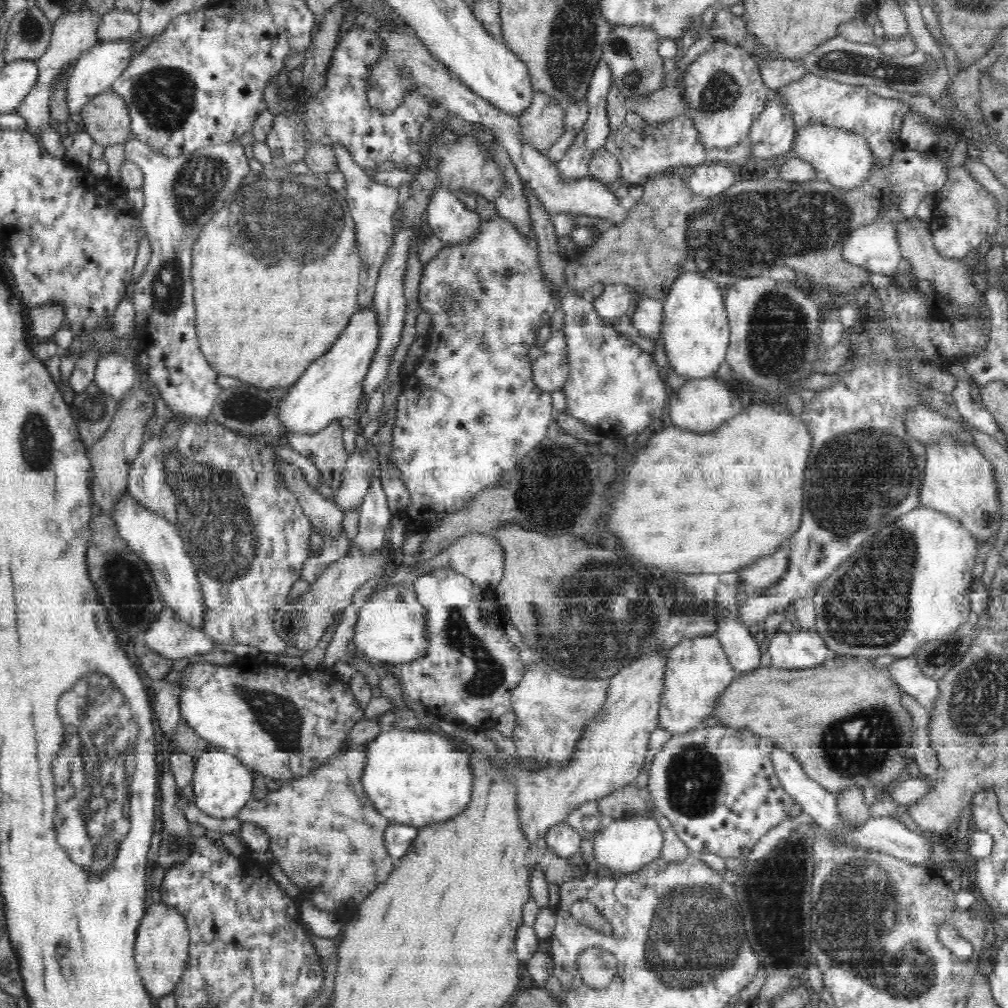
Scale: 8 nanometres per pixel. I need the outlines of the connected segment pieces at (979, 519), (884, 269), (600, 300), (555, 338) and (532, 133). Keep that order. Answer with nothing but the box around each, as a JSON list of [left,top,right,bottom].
[[921,439,1002,545],[842,200,903,276],[593,283,631,321],[532,329,569,393],[514,92,565,152]]

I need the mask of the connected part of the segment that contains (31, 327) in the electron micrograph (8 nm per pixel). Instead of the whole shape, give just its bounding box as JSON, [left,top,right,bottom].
[24,303,65,345]

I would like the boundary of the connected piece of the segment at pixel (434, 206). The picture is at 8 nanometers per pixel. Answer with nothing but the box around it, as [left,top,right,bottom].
[425,185,480,246]

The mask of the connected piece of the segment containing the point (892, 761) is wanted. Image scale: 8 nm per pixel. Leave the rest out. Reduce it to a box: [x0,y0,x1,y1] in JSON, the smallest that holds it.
[710,658,912,795]

